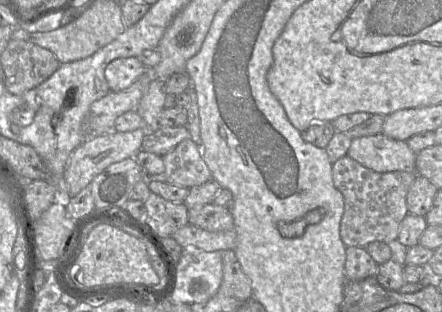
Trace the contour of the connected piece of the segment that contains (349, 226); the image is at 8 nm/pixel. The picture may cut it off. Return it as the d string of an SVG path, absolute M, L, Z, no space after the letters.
M345 155L333 163L335 187L344 196L344 214L340 222L340 237L346 247L366 247L379 241L390 243L398 238L401 223L408 214L406 197L417 172L372 171Z

